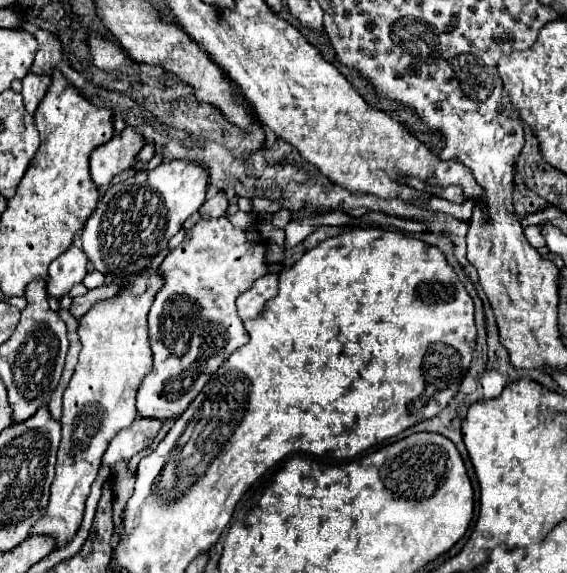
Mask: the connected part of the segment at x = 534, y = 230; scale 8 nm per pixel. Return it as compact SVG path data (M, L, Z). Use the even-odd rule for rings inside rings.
M539 224L527 226L527 228L525 228L525 236L529 238L529 242L531 242L537 250L545 246L545 238L543 238L543 234L541 234L541 226L539 226Z

